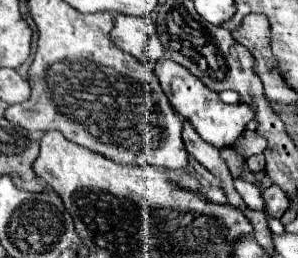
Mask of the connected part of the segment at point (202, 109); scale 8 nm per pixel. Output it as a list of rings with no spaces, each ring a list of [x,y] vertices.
[[[159,59],[155,63],[155,75],[169,99],[169,103],[173,105],[173,109],[183,115],[187,121],[191,121],[191,125],[195,127],[195,131],[201,135],[203,141],[215,145],[215,147],[229,147],[245,129],[245,125],[255,117],[255,113],[251,111],[251,107],[243,105],[243,103],[235,103],[235,105],[225,105],[219,95],[211,89],[207,89],[207,85],[195,77],[193,73],[189,73],[189,69],[185,69],[183,65],[177,65],[169,59]]]

